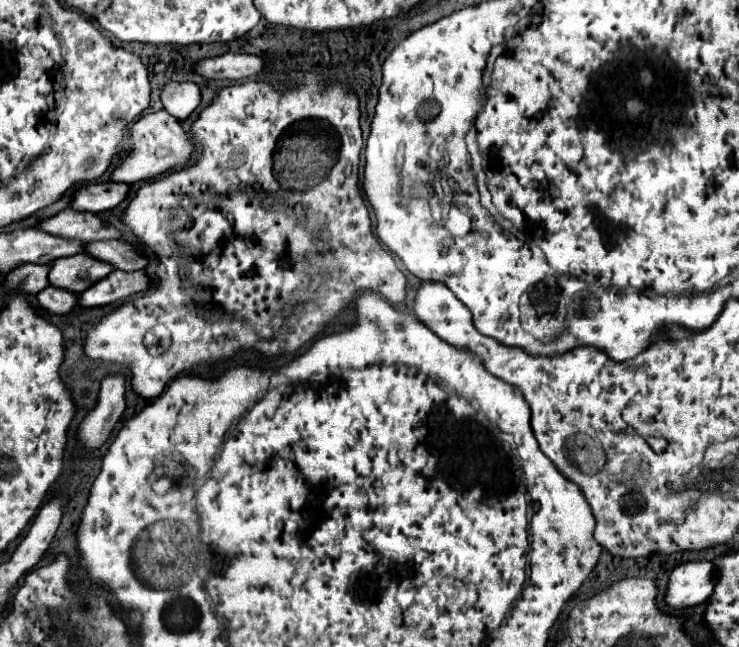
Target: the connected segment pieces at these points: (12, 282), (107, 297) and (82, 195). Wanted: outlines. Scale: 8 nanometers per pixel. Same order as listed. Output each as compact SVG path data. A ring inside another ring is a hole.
M22 264L4 278L4 290L18 290L22 294L38 294L48 286L48 266Z
M114 270L112 274L92 284L92 288L86 288L82 294L78 294L78 306L84 306L84 308L106 306L122 298L128 298L136 292L142 292L146 288L148 288L148 278L144 272Z
M88 184L74 192L70 208L78 212L102 212L118 206L128 192L128 184Z

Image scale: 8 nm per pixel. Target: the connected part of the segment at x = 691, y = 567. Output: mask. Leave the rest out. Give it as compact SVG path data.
M686 562L672 570L664 602L672 610L698 606L712 596L716 584L714 566L708 562Z

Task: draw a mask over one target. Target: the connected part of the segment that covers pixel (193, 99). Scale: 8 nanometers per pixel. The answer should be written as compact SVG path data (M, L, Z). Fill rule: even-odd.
M166 82L160 94L164 110L178 120L188 118L200 106L200 88L194 82Z

